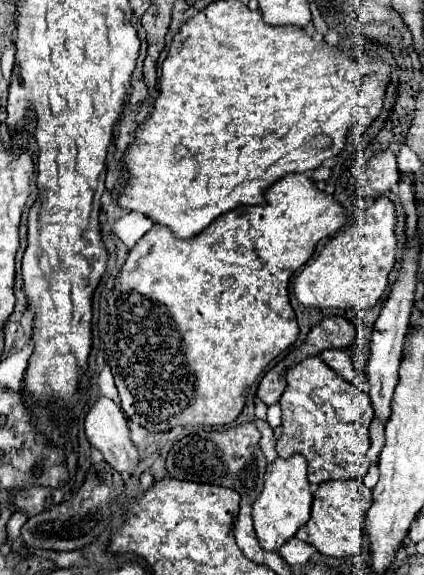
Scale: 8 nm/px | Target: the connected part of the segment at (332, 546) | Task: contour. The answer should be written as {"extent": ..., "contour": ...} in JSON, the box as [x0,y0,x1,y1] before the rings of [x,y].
{"extent":[297,479,371,557],"contour":[[[361,479],[347,481],[327,481],[317,487],[313,493],[311,519],[297,531],[297,539],[313,545],[317,551],[329,557],[347,557],[363,553],[369,540],[365,536],[365,515],[371,507],[371,491],[363,485]]]}

